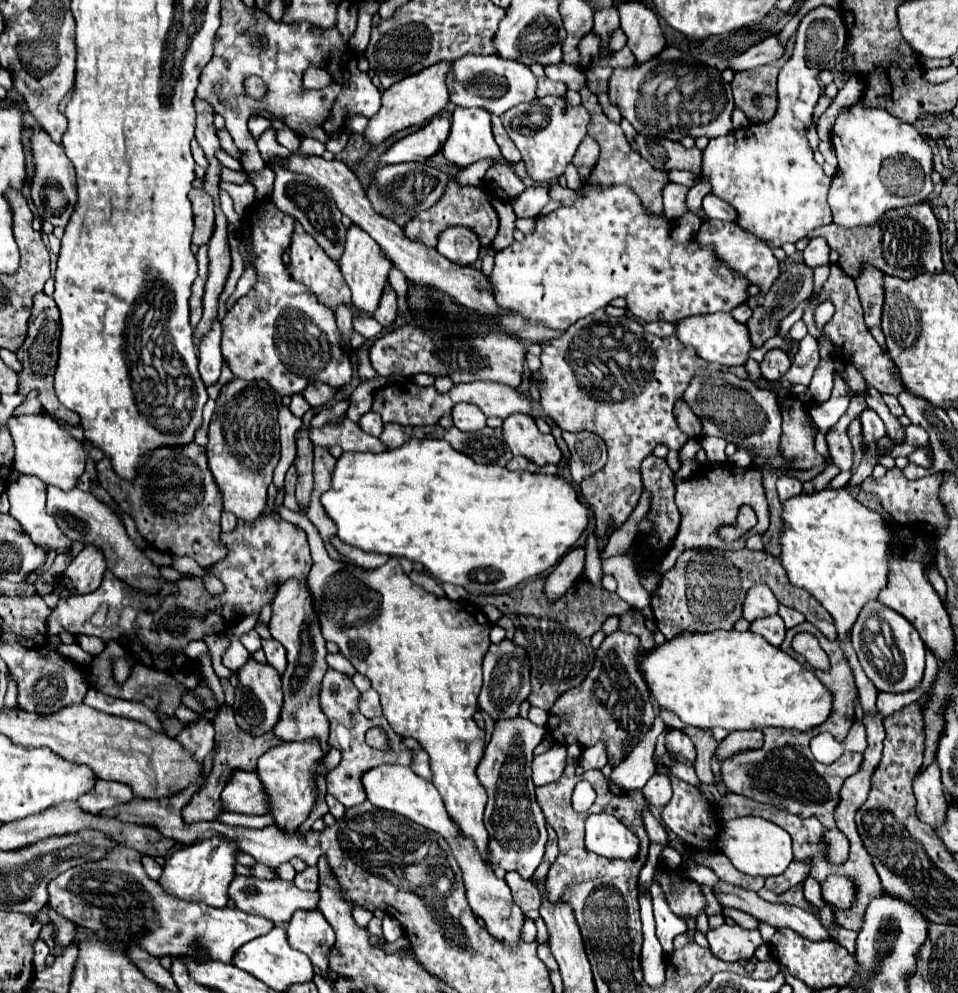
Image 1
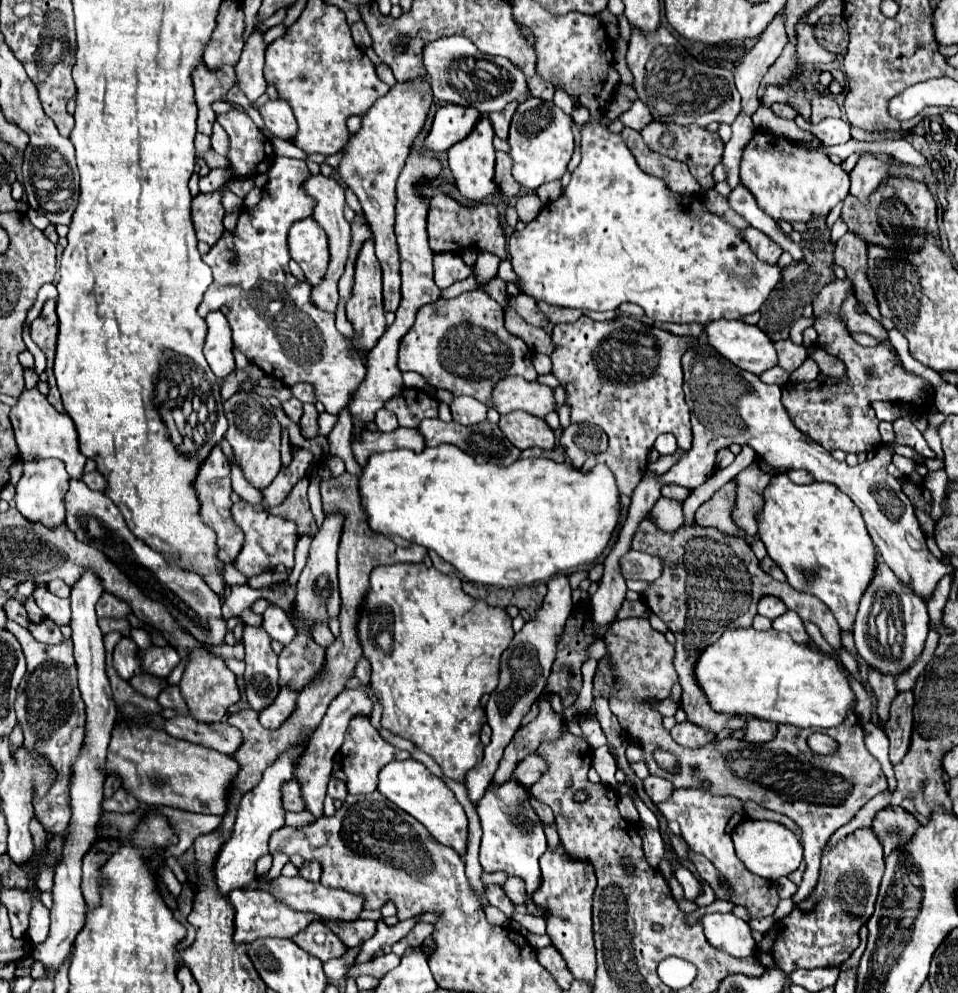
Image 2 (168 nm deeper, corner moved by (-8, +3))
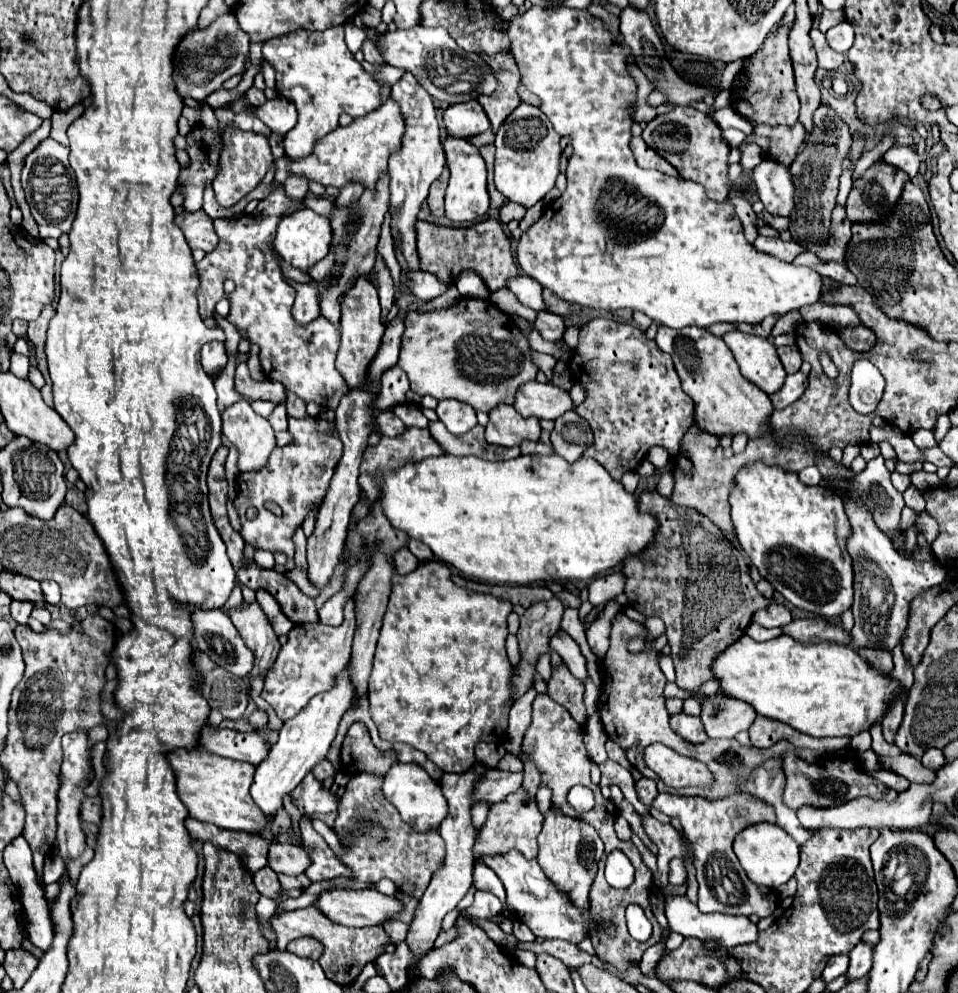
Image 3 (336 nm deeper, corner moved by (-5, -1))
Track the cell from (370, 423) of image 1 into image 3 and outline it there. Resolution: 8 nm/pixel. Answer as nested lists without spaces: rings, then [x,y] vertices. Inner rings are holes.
[[[387,411],[379,417],[379,427],[381,427],[383,435],[387,435],[387,437],[397,437],[405,431],[405,425],[399,421],[399,417],[393,411]]]

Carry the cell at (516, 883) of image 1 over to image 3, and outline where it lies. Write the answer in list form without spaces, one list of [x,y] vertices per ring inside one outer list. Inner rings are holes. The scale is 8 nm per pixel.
[[[477,861],[473,867],[473,887],[479,891],[489,891],[505,903],[505,889],[503,889],[499,877],[493,873],[493,869],[489,869],[481,861]]]

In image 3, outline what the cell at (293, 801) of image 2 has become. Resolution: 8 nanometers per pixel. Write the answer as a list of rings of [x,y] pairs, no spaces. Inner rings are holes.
[[[311,773],[293,789],[293,801],[297,807],[309,815],[313,813],[337,813],[337,795],[329,789],[323,789],[323,783]]]

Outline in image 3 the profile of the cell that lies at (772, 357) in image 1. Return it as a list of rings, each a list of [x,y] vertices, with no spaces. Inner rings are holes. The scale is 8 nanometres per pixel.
[[[777,347],[777,355],[779,355],[787,373],[799,371],[803,359],[801,359],[801,353],[799,353],[797,347]]]

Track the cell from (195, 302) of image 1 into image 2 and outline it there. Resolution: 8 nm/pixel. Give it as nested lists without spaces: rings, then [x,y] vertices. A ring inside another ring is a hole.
[[[276,157],[274,165],[268,169],[268,183],[262,189],[262,199],[256,207],[244,209],[238,217],[236,233],[224,231],[220,241],[206,253],[202,259],[206,265],[210,265],[214,273],[214,281],[210,289],[206,291],[198,313],[200,317],[206,317],[210,313],[212,301],[226,301],[230,307],[230,327],[234,333],[234,347],[242,351],[248,361],[256,367],[260,367],[266,375],[280,379],[284,385],[292,387],[300,381],[312,383],[316,387],[316,399],[324,403],[324,409],[332,415],[336,415],[352,397],[352,393],[358,389],[360,381],[366,377],[366,367],[362,363],[362,357],[352,351],[350,341],[336,329],[336,315],[328,313],[324,309],[318,309],[310,295],[312,285],[306,281],[298,281],[290,269],[290,253],[288,253],[288,229],[294,221],[300,221],[304,217],[312,215],[312,201],[304,197],[304,177],[308,177],[308,167],[300,159],[288,159],[288,157]]]

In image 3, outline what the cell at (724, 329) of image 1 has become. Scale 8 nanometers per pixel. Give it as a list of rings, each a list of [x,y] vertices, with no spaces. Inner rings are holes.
[[[733,331],[723,339],[731,349],[741,373],[759,385],[759,389],[771,395],[783,387],[787,373],[777,357],[773,343],[767,337]]]

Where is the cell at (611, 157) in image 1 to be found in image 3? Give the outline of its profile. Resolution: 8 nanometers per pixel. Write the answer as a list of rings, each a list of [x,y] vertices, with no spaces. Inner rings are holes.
[[[633,137],[631,139],[631,151],[635,155],[635,161],[639,167],[643,169],[657,169],[665,175],[675,175],[677,171],[673,169],[673,165],[669,165],[659,153],[653,153],[653,149],[649,149],[649,145],[643,141],[643,137]]]

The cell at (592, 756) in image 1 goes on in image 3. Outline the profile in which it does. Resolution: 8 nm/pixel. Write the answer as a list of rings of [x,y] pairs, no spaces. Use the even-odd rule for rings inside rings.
[[[559,629],[557,635],[551,637],[549,647],[551,647],[551,651],[559,653],[559,657],[567,663],[569,671],[571,671],[573,675],[577,675],[579,681],[585,681],[585,677],[587,677],[587,661],[585,661],[585,657],[583,657],[579,645],[577,645],[565,631]]]

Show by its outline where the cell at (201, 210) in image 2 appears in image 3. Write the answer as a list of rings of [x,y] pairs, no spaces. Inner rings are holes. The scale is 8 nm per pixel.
[[[205,211],[179,213],[175,215],[175,225],[183,231],[191,249],[203,249],[209,253],[217,245],[217,235],[213,231],[213,221]]]

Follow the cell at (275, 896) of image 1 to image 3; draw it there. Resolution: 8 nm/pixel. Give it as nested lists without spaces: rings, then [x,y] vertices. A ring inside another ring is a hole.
[[[333,889],[323,891],[317,901],[319,909],[339,925],[345,927],[371,927],[383,925],[393,919],[393,915],[403,911],[403,903],[393,895],[383,895],[379,891],[349,891]]]

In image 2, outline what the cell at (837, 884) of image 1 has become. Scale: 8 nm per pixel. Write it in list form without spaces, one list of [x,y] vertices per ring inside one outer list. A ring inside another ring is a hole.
[[[870,827],[856,829],[854,833],[844,837],[834,851],[822,857],[820,877],[818,877],[816,889],[812,891],[812,897],[796,905],[788,917],[772,925],[772,929],[764,935],[760,947],[756,949],[756,959],[766,969],[782,969],[784,973],[792,973],[796,969],[818,969],[818,967],[842,965],[858,947],[858,929],[868,921],[868,917],[874,911],[882,877],[884,877],[884,855],[882,855],[880,841],[876,839]]]

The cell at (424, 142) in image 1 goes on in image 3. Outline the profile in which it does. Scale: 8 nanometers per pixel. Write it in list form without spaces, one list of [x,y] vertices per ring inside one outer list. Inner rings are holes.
[[[475,99],[467,101],[467,103],[449,105],[445,109],[443,119],[447,125],[447,133],[453,137],[459,137],[459,139],[479,135],[491,127],[483,107]]]

